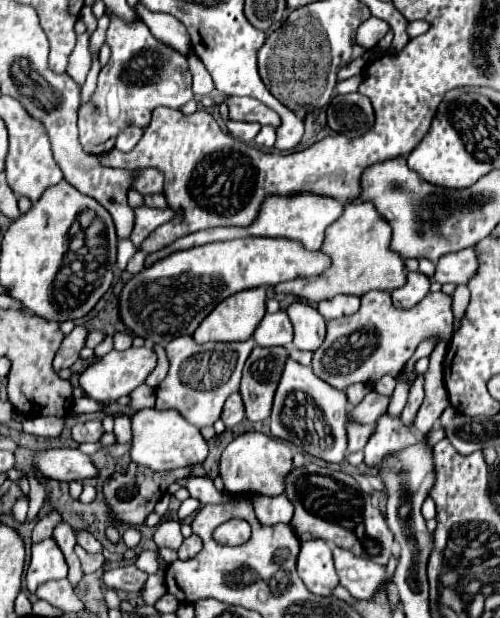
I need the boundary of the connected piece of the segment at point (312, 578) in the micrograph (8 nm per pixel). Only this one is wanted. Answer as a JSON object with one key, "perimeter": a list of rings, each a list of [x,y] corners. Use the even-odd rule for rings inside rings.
{"perimeter":[[[322,538],[302,542],[298,554],[298,574],[306,588],[318,596],[332,596],[338,586],[338,576],[332,564],[332,548]]]}

